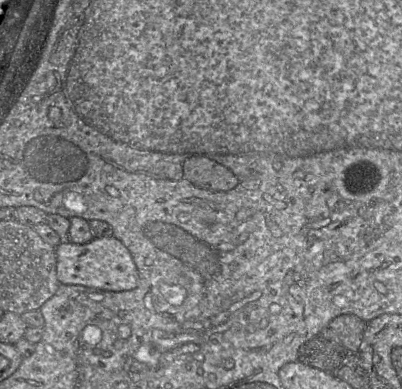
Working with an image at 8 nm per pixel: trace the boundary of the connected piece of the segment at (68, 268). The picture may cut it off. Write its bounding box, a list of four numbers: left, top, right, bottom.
[56,236,139,291]

